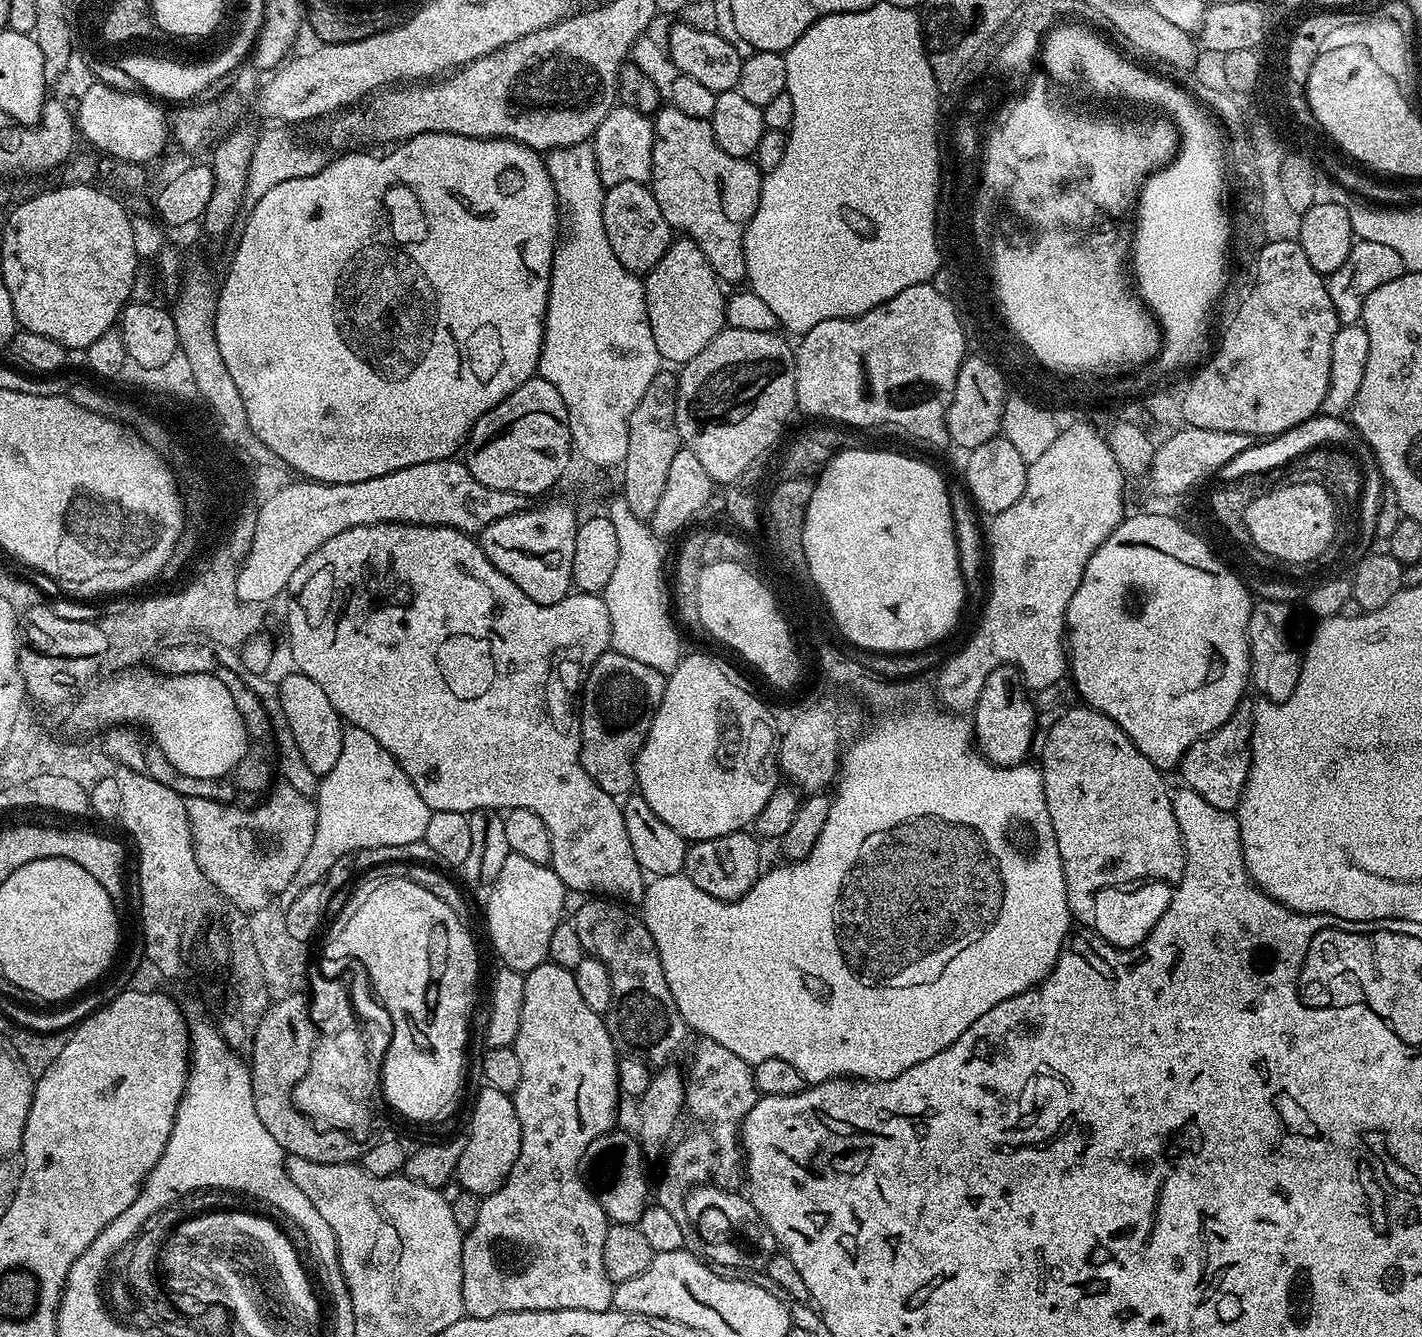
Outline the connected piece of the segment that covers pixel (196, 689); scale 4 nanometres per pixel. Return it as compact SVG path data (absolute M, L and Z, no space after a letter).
M151 671L143 676L123 676L125 680L119 680L118 682L110 682L107 690L94 690L90 692L89 697L86 698L86 702L83 703L80 708L79 715L85 716L90 723L96 728L108 728L111 724L141 724L142 727L148 728L148 732L152 735L151 743L162 750L162 754L166 754L166 758L170 758L170 763L174 765L174 770L178 770L182 774L190 775L193 778L202 779L214 779L219 780L226 777L229 774L235 773L236 768L240 765L240 760L248 752L248 745L250 743L250 728L244 722L244 713L238 710L238 706L235 705L234 700L231 697L230 691L226 686L219 681L216 674L211 672L202 673L182 673L180 675L157 675L158 678L153 676Z

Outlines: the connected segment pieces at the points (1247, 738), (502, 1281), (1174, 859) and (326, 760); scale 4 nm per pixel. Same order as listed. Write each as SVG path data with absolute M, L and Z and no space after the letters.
M1241 706L1218 730L1209 736L1203 736L1186 750L1180 759L1178 773L1183 787L1194 790L1210 806L1218 806L1218 810L1235 813L1240 804L1240 796L1244 793L1246 778L1252 761L1252 708Z
M545 962L536 968L531 968L525 975L524 989L522 990L522 1022L518 1022L518 1034L514 1047L518 1054L518 1062L522 1065L522 1080L518 1082L514 1093L518 1122L522 1126L520 1153L504 1185L494 1194L481 1199L478 1220L474 1222L472 1229L464 1236L464 1249L462 1250L462 1302L464 1303L464 1311L474 1318L494 1318L494 1314L521 1312L522 1310L609 1311L612 1308L614 1285L602 1266L602 1242L606 1242L606 1230L610 1221L600 1203L592 1195L592 1189L582 1175L582 1161L586 1146L590 1146L590 1142L594 1142L594 1138L613 1131L614 1125L617 1123L617 1105L622 1099L619 1084L618 1049L608 1032L605 1017L601 1013L590 1010L590 1006L586 1006L586 1001L582 999L582 993L578 990L578 982L573 969Z
M1069 707L1047 729L1044 740L1044 793L1050 826L1062 858L1066 878L1066 898L1073 921L1092 926L1093 900L1103 888L1132 886L1137 882L1163 881L1175 886L1184 873L1184 839L1172 809L1172 792L1164 781L1165 773L1155 768L1140 752L1140 747L1109 716L1097 708Z
M295 670L289 672L289 676L279 677L278 680L282 710L286 710L286 722L290 722L290 730L298 742L298 750L302 750L302 758L306 758L306 766L314 770L317 778L322 778L334 770L338 754L342 754L345 725L334 706L330 706L330 698L326 698L326 693L318 687L318 682Z

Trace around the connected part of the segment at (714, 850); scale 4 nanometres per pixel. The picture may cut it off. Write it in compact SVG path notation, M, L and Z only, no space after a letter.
M751 831L731 832L718 838L695 841L688 848L684 859L684 872L706 894L719 900L739 900L756 885L762 875L760 868L760 844Z

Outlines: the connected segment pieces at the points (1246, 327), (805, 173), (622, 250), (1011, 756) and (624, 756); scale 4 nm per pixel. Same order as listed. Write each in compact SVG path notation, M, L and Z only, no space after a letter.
M1296 238L1270 242L1260 249L1254 263L1260 272L1260 284L1256 284L1252 300L1244 304L1244 312L1236 316L1236 324L1232 324L1224 348L1220 348L1220 357L1212 363L1212 368L1204 371L1204 376L1199 376L1195 394L1182 413L1185 425L1269 438L1306 422L1323 409L1330 382L1330 349L1334 347L1334 334L1341 325L1334 302L1330 302L1325 277L1310 266L1306 250L1302 250Z
M876 2L861 12L823 16L808 27L806 34L802 34L802 38L798 38L798 42L794 42L794 46L790 46L783 57L786 62L786 91L790 94L790 102L794 102L794 118L791 128L786 132L788 145L786 154L782 154L782 162L778 162L778 166L774 166L774 170L763 177L756 213L744 231L744 257L746 284L750 291L762 298L766 306L770 306L781 329L789 328L795 334L803 334L814 330L814 326L823 320L866 314L894 298L894 294L902 294L902 290L910 286L929 283L940 271L937 204L933 196L936 195L936 157L942 148L933 139L933 121L942 120L936 115L942 99L936 95L939 84L930 70L928 52L924 48L921 17L896 4Z
M618 182L618 186L607 189L602 206L602 222L606 226L606 238L610 238L610 246L614 246L614 254L627 272L651 272L674 239L674 230L666 218L662 218L662 210L658 210L658 202L647 183Z
M1010 664L994 669L982 686L982 694L974 709L974 743L981 756L998 768L1012 768L1029 759L1028 751L1032 748L1032 735L1038 732L1038 717L1029 693L1026 691L1022 677Z
M609 650L592 664L582 685L580 714L580 761L590 778L606 794L624 798L637 787L636 757L644 749L654 714L662 702L665 673L646 662Z

